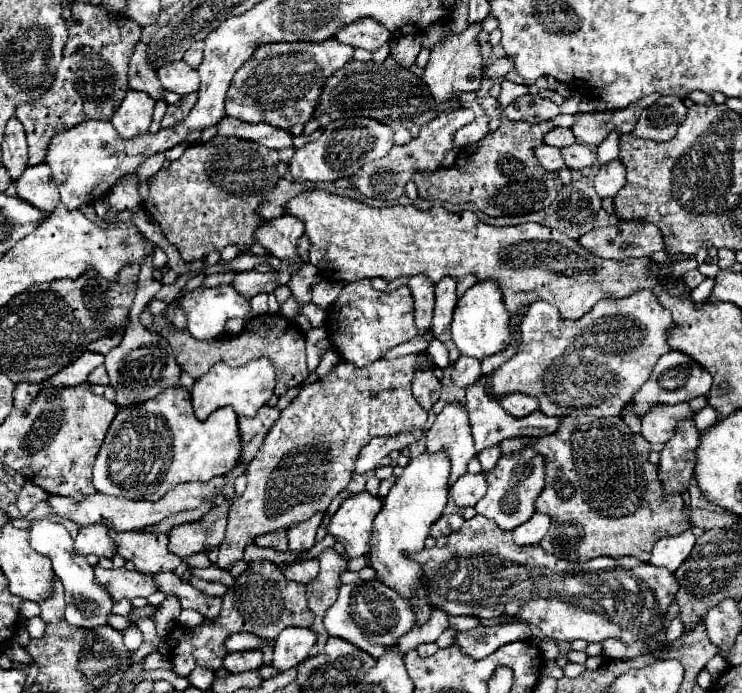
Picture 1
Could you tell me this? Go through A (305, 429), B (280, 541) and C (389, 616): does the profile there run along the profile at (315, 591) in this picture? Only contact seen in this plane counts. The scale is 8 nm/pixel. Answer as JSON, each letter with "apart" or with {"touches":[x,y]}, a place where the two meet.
{"A":"apart","B":"apart","C":{"touches":[327,610]}}

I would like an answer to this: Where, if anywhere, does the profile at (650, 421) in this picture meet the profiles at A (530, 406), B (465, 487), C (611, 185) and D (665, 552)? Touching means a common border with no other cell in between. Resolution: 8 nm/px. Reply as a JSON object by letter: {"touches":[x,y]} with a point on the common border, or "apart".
{"A":"apart","B":"apart","C":"apart","D":"apart"}

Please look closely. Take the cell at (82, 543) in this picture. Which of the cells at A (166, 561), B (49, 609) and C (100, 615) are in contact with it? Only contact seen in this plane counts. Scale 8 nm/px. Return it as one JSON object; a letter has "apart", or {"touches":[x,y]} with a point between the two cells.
{"A":{"touches":[112,540]},"B":"apart","C":{"touches":[74,550]}}

